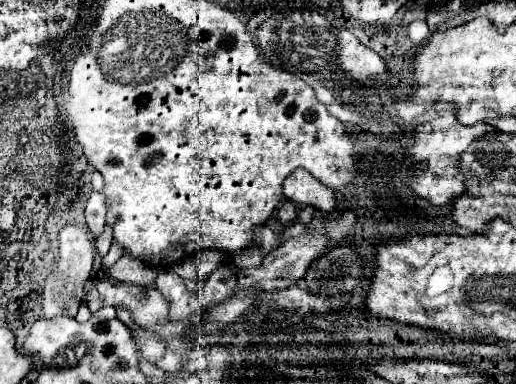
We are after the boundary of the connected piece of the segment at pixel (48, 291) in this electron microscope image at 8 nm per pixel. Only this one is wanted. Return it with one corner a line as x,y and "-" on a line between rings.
66,225
60,231
60,257
54,271
48,275
44,285
44,309
42,317
58,317
68,315
74,317
82,299
84,299
84,283
90,277
94,261
94,243
92,235
86,227
80,225

